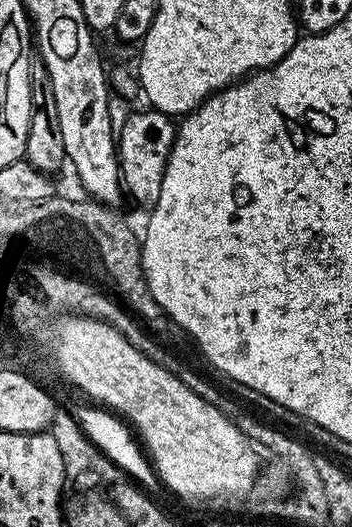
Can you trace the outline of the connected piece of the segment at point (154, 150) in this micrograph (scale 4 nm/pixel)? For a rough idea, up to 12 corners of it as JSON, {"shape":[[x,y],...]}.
{"shape":[[160,110],[131,112],[117,131],[126,193],[146,208],[161,180],[176,123]]}

